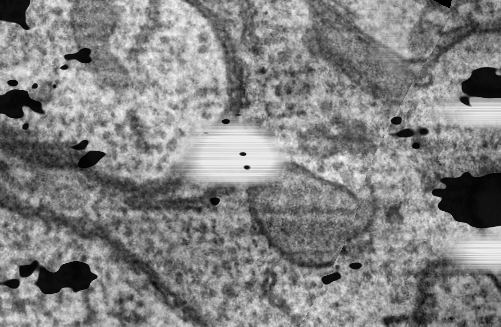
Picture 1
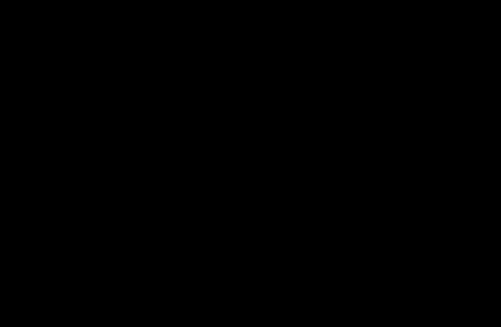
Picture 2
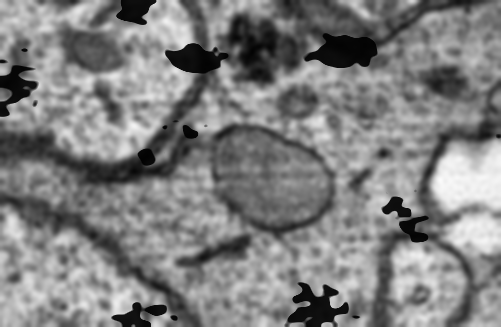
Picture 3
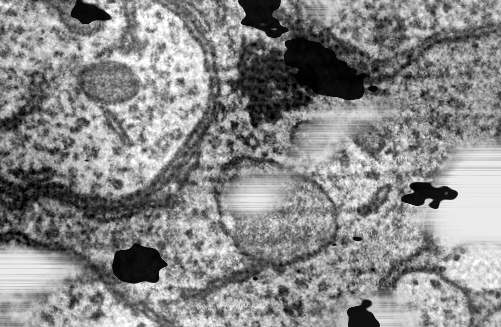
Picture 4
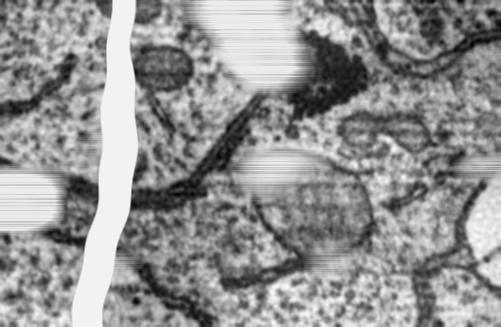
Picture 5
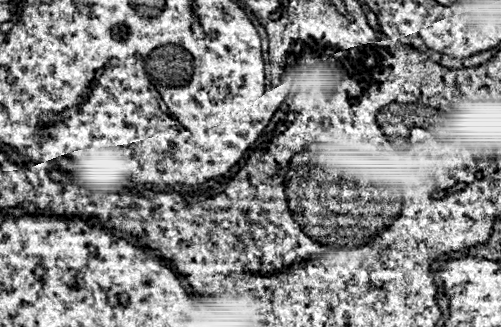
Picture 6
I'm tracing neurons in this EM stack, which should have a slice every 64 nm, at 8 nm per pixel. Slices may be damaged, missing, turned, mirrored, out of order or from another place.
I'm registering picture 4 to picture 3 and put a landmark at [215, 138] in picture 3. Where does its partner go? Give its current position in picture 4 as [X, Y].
[222, 170]

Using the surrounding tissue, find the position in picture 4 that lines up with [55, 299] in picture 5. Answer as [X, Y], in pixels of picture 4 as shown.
[46, 319]

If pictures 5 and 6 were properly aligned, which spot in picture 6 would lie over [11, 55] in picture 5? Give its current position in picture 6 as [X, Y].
[35, 54]

